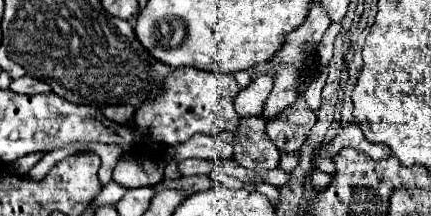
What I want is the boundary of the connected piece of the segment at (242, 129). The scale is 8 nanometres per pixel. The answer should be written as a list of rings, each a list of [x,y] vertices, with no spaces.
[[[262,117],[240,119],[238,135],[234,135],[234,161],[246,169],[264,171],[274,169],[280,161],[280,151],[266,135],[266,121]]]

